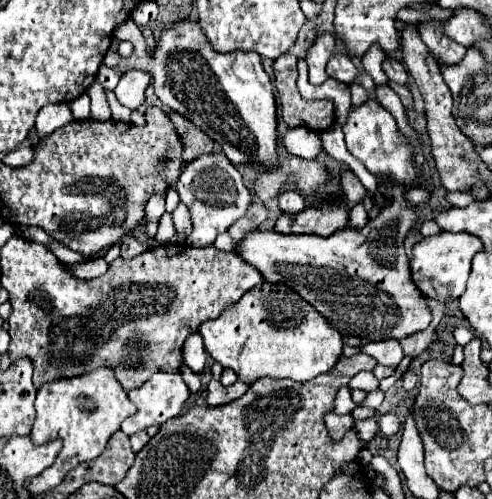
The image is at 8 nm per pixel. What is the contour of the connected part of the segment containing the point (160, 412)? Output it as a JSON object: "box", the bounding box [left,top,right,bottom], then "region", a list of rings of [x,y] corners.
{"box":[121,370,191,436],"region":[[[159,370],[149,380],[145,380],[143,386],[139,386],[135,390],[129,390],[129,400],[137,406],[137,412],[135,412],[135,416],[127,418],[121,424],[121,430],[127,436],[131,436],[131,434],[135,434],[139,430],[149,428],[149,426],[161,426],[167,420],[171,420],[171,418],[175,418],[175,416],[179,416],[183,412],[183,406],[185,406],[189,396],[191,396],[191,392],[189,392],[187,384],[183,382],[181,372],[163,372],[163,370]]]}

